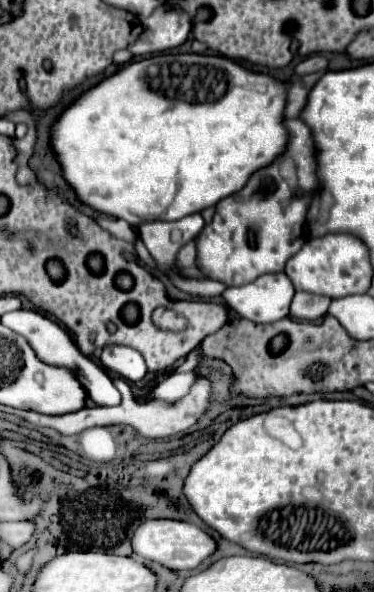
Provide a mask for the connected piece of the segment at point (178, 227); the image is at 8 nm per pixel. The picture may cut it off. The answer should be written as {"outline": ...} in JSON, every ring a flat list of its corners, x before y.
{"outline":[[190,214,176,222,146,222,138,228,156,266,174,274,182,274,176,264,178,250,204,228,200,214]]}

